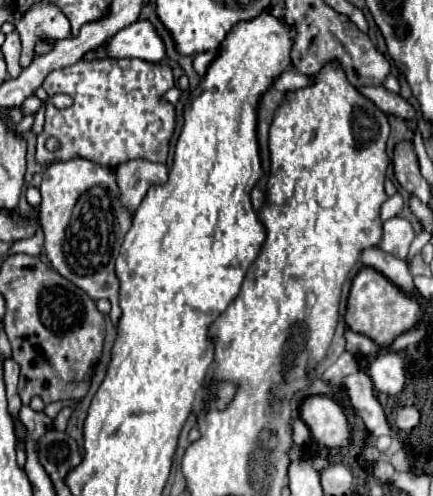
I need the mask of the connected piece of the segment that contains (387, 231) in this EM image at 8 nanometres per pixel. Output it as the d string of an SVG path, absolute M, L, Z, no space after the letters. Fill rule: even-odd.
M392 217L392 219L388 219L384 223L384 235L382 235L380 247L386 253L392 253L392 255L396 255L400 259L406 259L410 243L412 243L414 237L416 237L416 233L414 233L408 219Z

